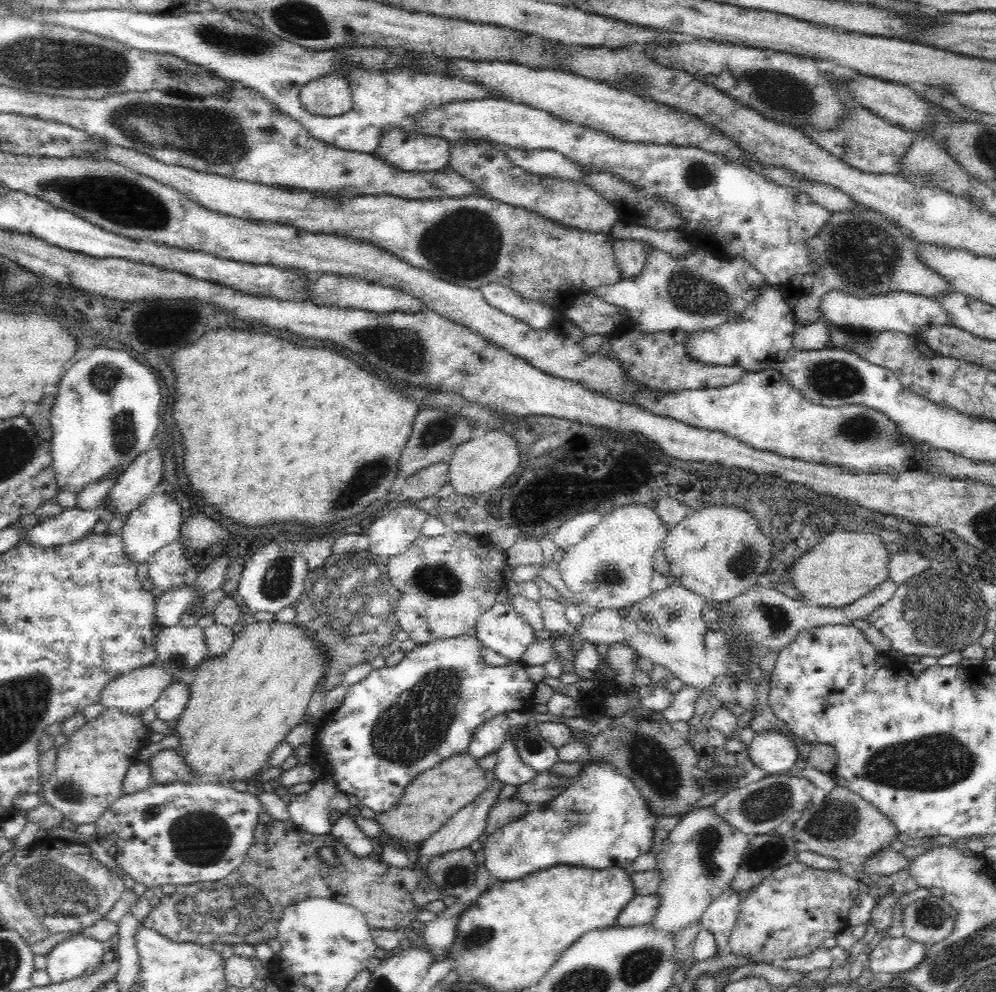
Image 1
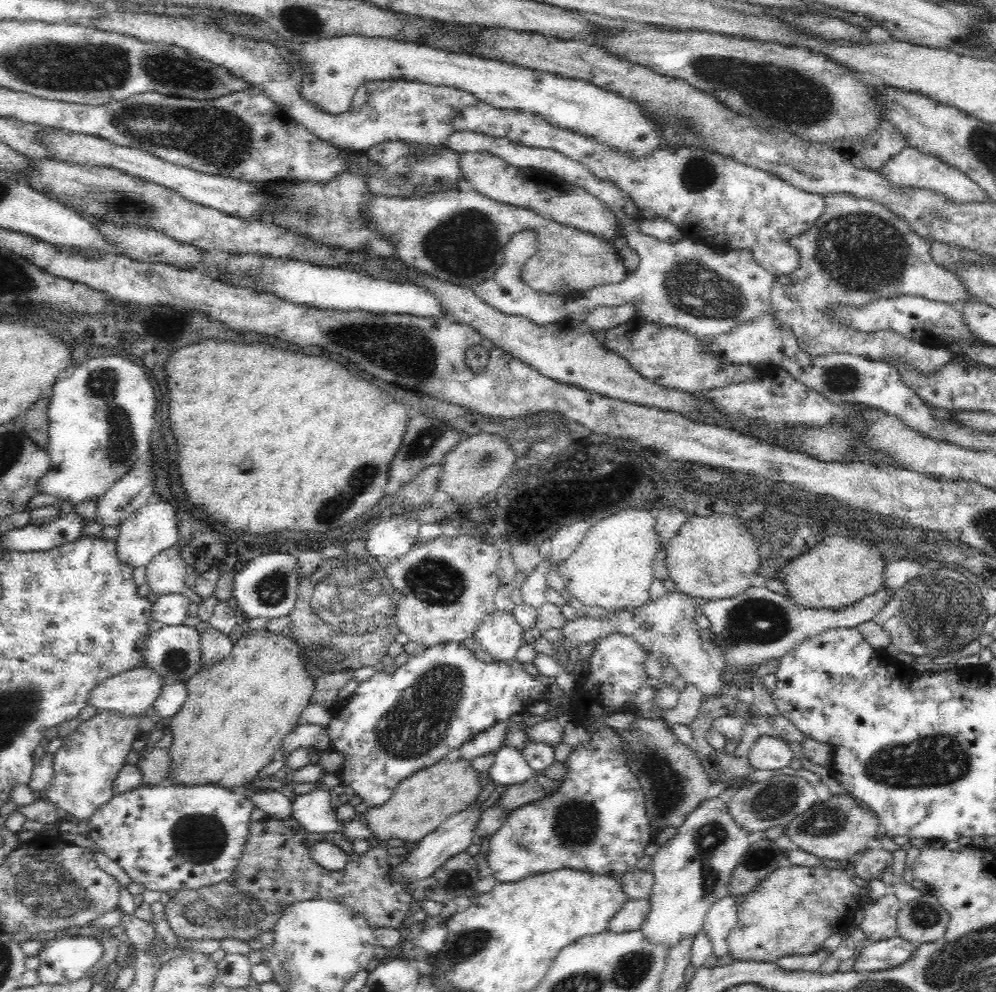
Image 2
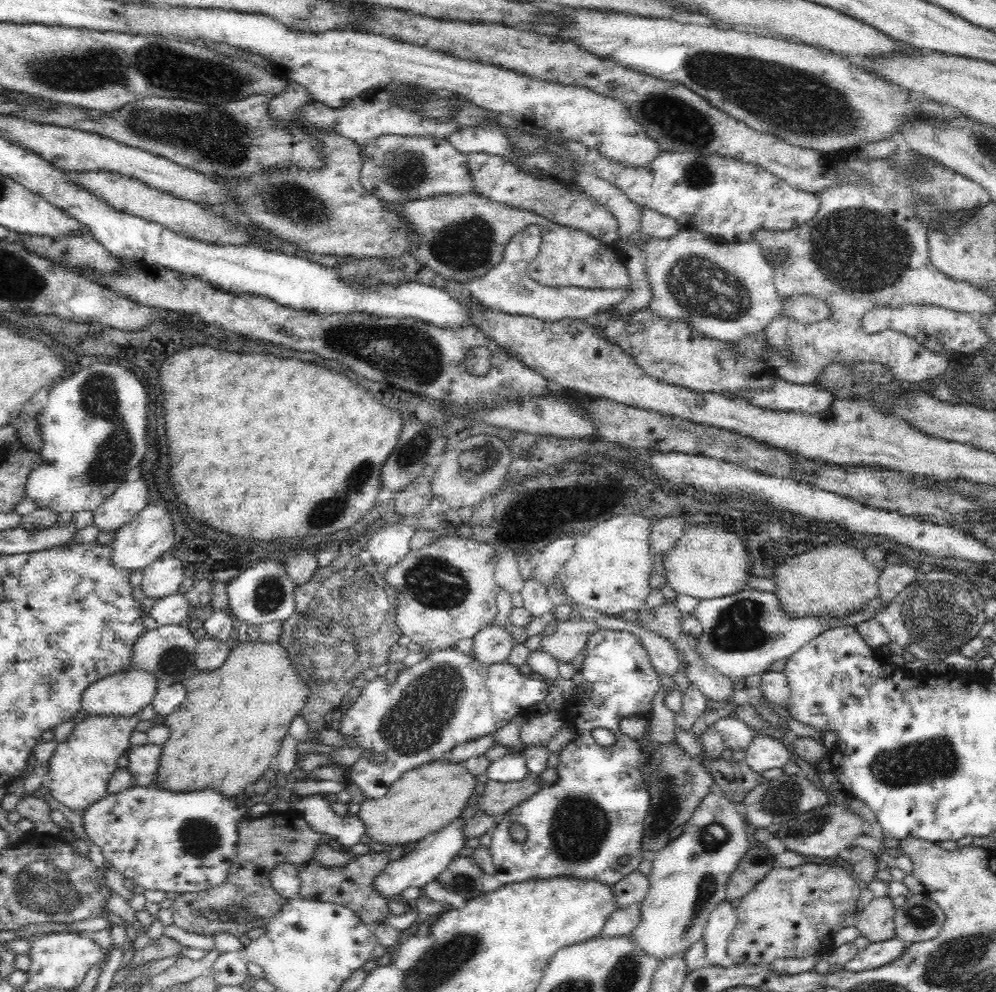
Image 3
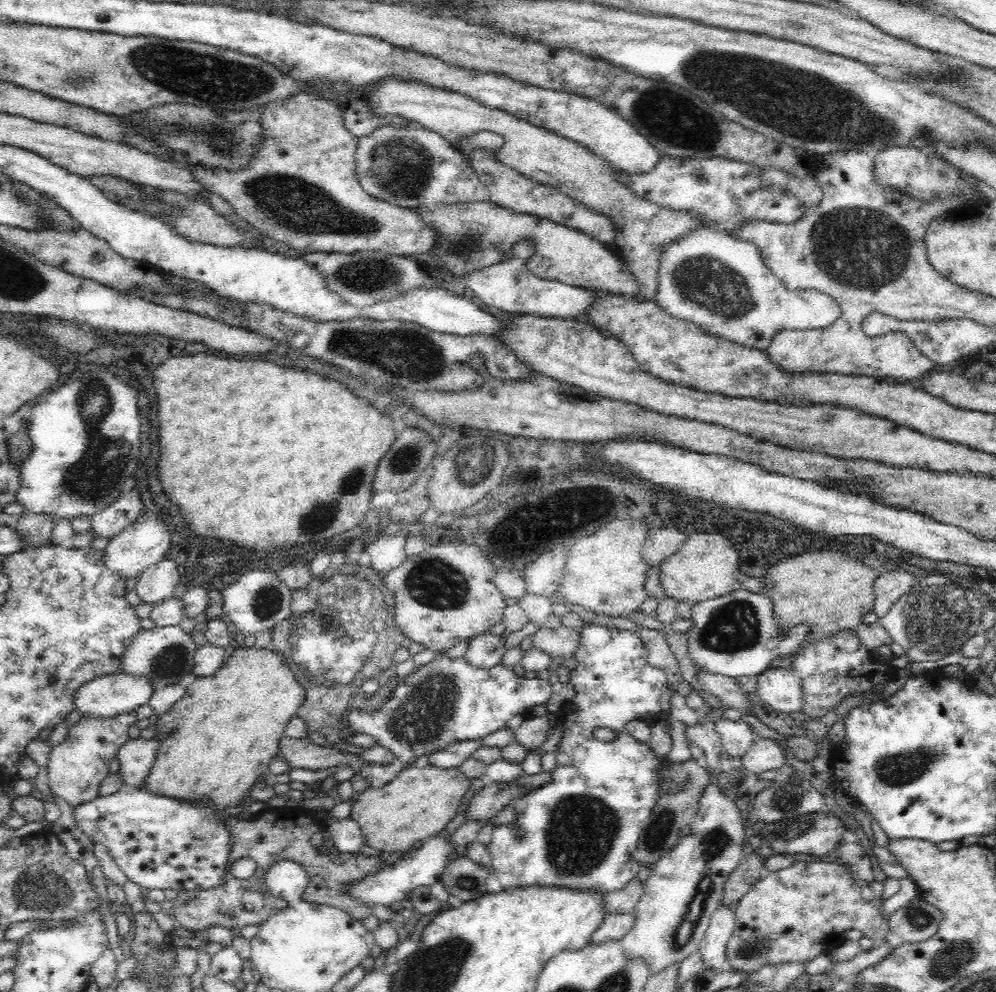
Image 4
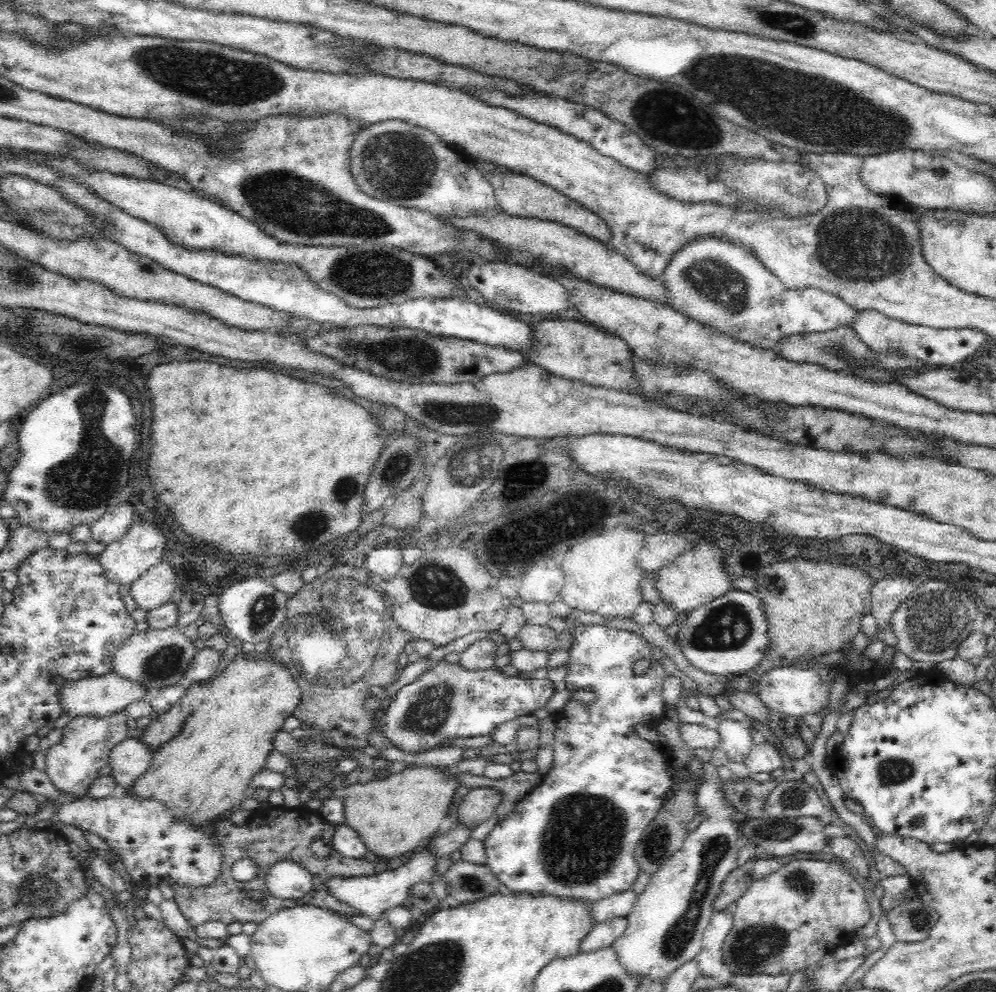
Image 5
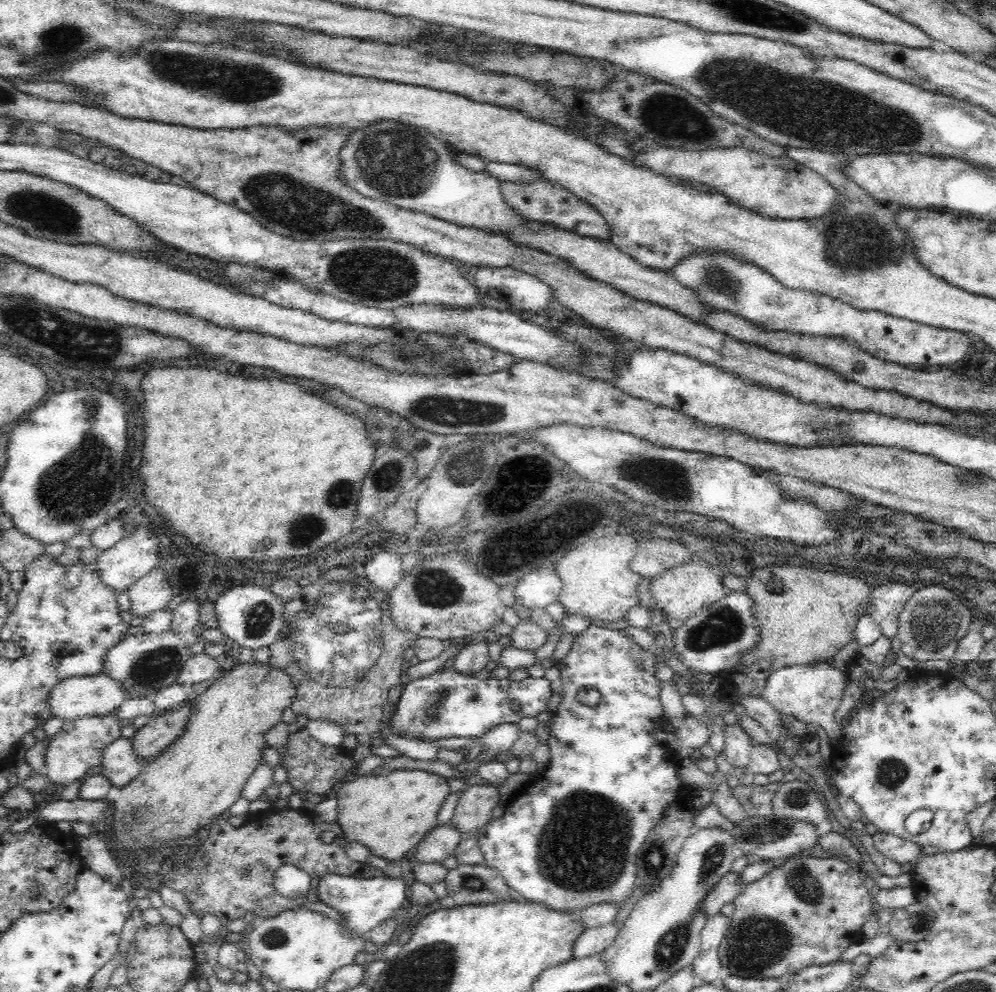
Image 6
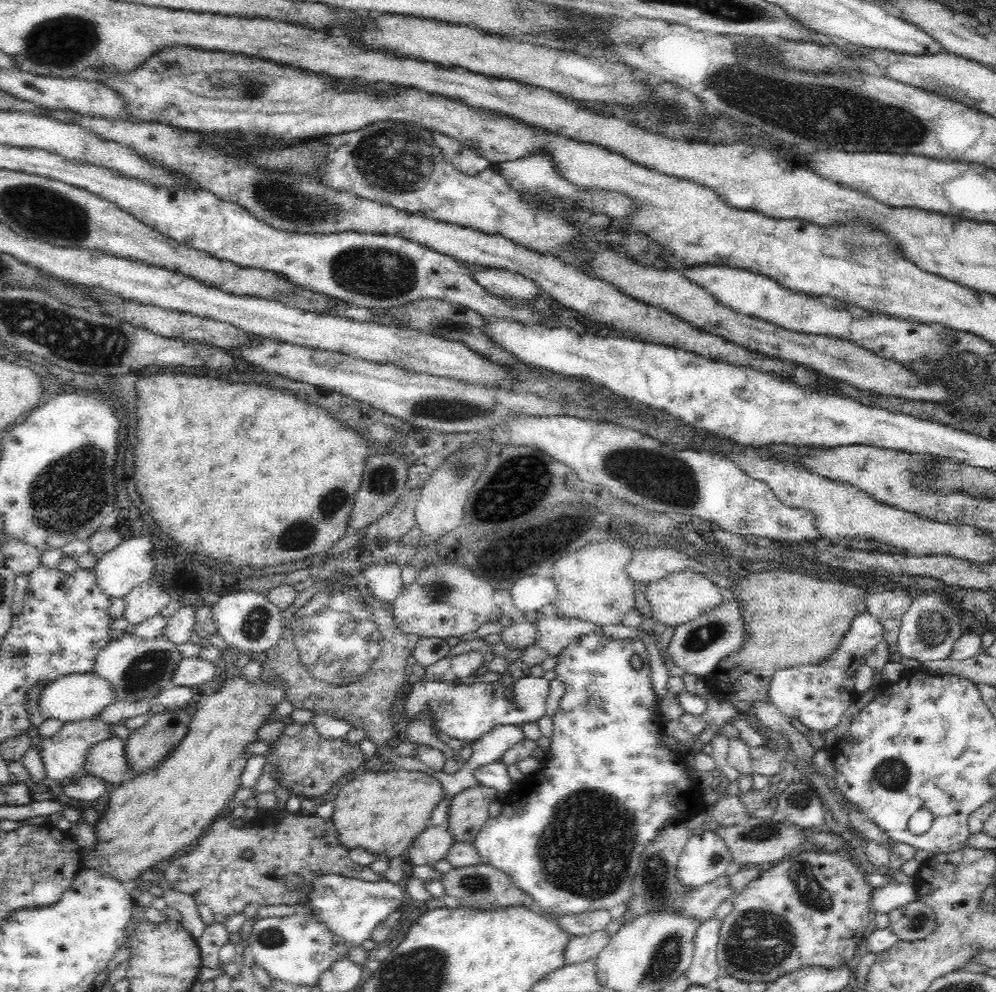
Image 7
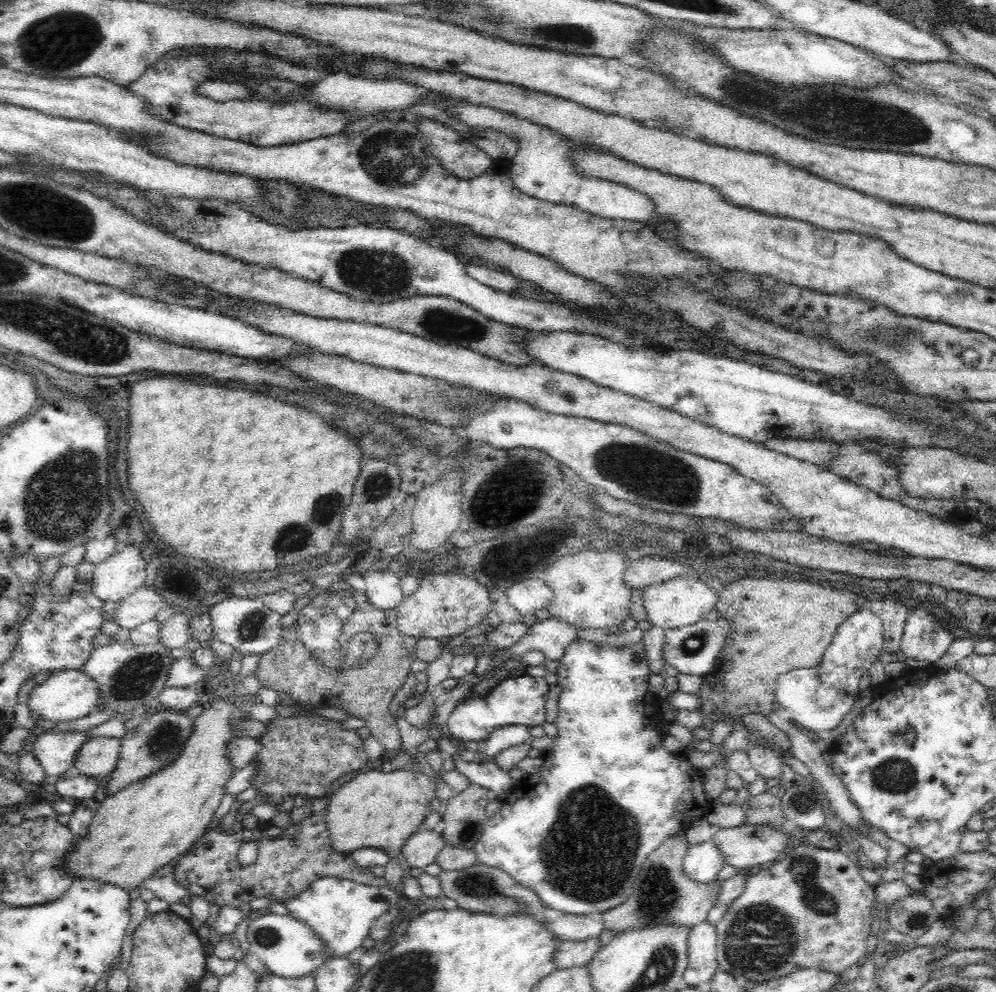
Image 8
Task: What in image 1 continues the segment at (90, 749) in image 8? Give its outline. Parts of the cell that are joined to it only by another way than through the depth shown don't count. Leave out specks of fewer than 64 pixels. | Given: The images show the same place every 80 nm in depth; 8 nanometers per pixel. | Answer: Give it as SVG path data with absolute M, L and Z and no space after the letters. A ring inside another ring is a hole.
M164 749L152 755L146 765L150 767L150 784L152 785L178 781L187 783L192 780L192 771L184 765L184 759L174 749Z

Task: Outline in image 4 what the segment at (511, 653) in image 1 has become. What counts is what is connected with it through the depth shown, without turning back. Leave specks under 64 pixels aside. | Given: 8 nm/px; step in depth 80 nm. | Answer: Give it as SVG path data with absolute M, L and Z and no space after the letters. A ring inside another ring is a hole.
M478 635L468 643L463 657L472 667L489 669L499 664L504 651L504 636Z

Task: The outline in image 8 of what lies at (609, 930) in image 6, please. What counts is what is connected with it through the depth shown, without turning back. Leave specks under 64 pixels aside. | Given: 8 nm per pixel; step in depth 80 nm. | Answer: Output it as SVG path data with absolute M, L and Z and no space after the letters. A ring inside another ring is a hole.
M597 939L588 942L560 942L553 955L554 970L586 966L599 951Z

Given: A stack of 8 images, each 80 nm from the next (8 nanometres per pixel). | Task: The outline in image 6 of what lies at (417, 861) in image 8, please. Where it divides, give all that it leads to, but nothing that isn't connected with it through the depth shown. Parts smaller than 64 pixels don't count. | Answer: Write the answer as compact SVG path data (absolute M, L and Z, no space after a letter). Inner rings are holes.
M438 824L413 846L414 856L421 863L440 863L454 854L454 848L462 838L452 824Z

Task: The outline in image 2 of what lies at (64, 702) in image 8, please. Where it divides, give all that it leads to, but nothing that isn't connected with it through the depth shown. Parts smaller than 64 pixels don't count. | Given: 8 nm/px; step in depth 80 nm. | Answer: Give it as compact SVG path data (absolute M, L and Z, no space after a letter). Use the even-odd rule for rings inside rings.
M136 667L132 670L115 674L98 684L90 693L86 704L94 706L96 710L109 710L120 713L125 717L141 718L152 709L153 702L162 691L162 677L148 667Z

